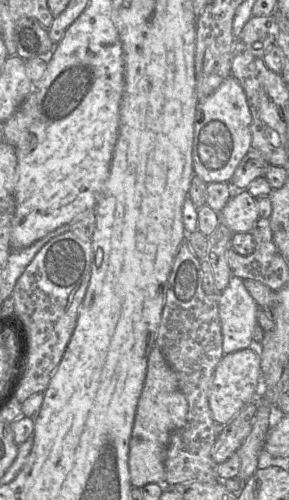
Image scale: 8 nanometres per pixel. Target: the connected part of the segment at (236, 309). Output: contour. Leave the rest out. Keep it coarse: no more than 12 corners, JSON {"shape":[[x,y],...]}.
{"shape":[[232,275],[217,301],[223,353],[250,348],[258,306]]}

